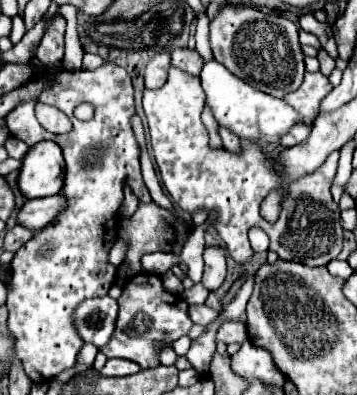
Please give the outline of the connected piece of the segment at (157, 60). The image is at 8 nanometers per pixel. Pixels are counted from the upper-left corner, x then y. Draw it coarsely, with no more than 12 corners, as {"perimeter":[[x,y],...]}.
{"perimeter":[[155,54],[145,68],[145,86],[161,88],[167,82],[171,58]]}

